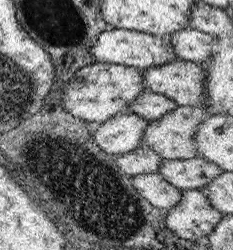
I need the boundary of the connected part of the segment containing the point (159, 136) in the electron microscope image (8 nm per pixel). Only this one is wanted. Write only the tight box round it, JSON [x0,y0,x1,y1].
[142,106,207,160]

